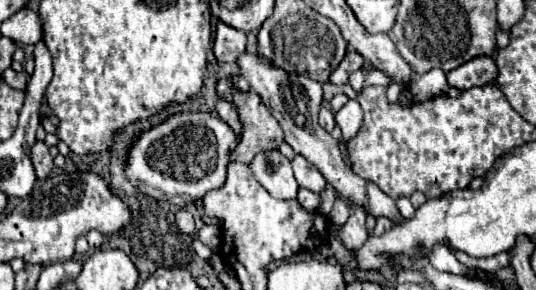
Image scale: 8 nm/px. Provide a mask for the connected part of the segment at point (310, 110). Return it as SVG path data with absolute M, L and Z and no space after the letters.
M244 52L240 56L238 66L240 66L240 74L250 82L250 88L262 96L262 100L270 108L272 116L280 122L280 126L286 134L286 142L294 148L294 152L302 154L310 164L314 164L320 170L320 174L326 178L326 182L332 184L342 198L350 200L354 206L362 206L374 218L386 216L388 220L392 220L392 224L400 224L400 220L406 220L400 214L394 198L380 192L380 188L376 188L376 184L356 176L350 170L348 162L344 162L344 158L342 158L338 142L324 128L320 128L320 124L318 124L318 108L322 102L322 84L320 82L308 80L308 76L292 74L292 86L290 86L290 76L284 70L274 68L264 58L260 58L256 54L248 54L248 52Z

